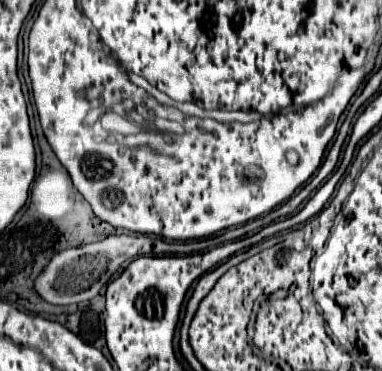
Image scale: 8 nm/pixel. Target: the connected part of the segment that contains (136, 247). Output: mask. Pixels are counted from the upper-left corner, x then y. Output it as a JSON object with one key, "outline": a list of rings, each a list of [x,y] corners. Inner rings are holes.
{"outline":[[[109,236],[105,240],[85,244],[79,248],[69,248],[51,258],[51,262],[43,268],[43,272],[35,278],[33,290],[49,304],[55,306],[67,306],[67,304],[79,304],[85,300],[91,300],[99,294],[99,290],[111,282],[123,264],[137,256],[153,254],[153,256],[163,256],[163,254],[193,254],[203,250],[203,240],[199,242],[169,242],[161,238],[151,238],[151,236]]]}

